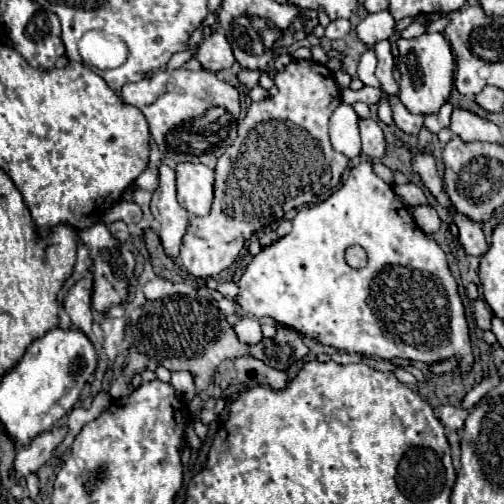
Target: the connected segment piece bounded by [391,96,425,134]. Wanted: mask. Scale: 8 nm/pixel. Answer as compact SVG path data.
M391 96L391 106L393 106L393 120L395 120L395 124L407 134L419 134L419 130L423 128L425 114L409 112L397 96Z

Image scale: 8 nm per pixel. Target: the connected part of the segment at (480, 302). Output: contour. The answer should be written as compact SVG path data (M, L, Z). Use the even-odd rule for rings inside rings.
M477 298L473 302L473 306L475 306L475 322L477 322L477 326L481 330L489 330L491 328L491 316L493 316L491 308L487 306L487 302L483 298Z

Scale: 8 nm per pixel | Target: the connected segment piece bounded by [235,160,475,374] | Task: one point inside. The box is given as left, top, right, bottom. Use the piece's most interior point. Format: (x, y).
(301, 280)

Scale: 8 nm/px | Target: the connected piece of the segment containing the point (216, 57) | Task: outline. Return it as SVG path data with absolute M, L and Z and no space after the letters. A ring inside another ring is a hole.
M213 32L209 38L205 38L205 42L195 50L195 56L203 64L203 68L207 68L211 72L229 70L235 62L233 50L231 50L225 34L221 34L221 32Z

